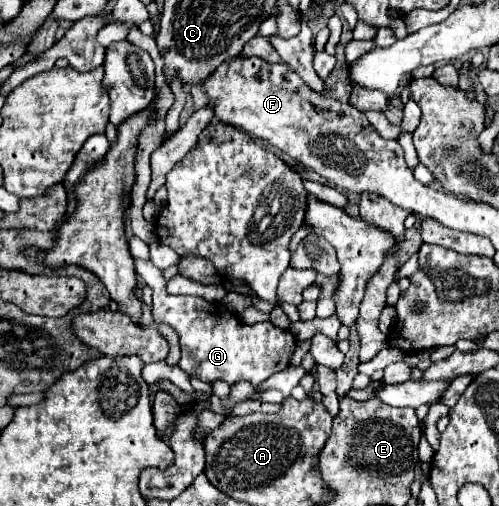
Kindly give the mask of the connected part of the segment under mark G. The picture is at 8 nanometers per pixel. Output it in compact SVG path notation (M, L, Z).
M134 259L136 273L144 279L144 283L152 289L152 317L156 323L170 323L174 331L180 337L182 347L182 359L180 367L188 375L200 377L204 383L210 383L214 379L222 379L228 385L234 385L236 381L250 381L254 385L262 383L270 375L282 371L290 363L290 355L294 353L296 339L290 331L278 329L272 323L254 323L246 325L240 321L238 315L228 311L222 303L210 303L202 297L194 295L170 295L166 293L166 281L162 277L162 271L152 263L144 259Z

